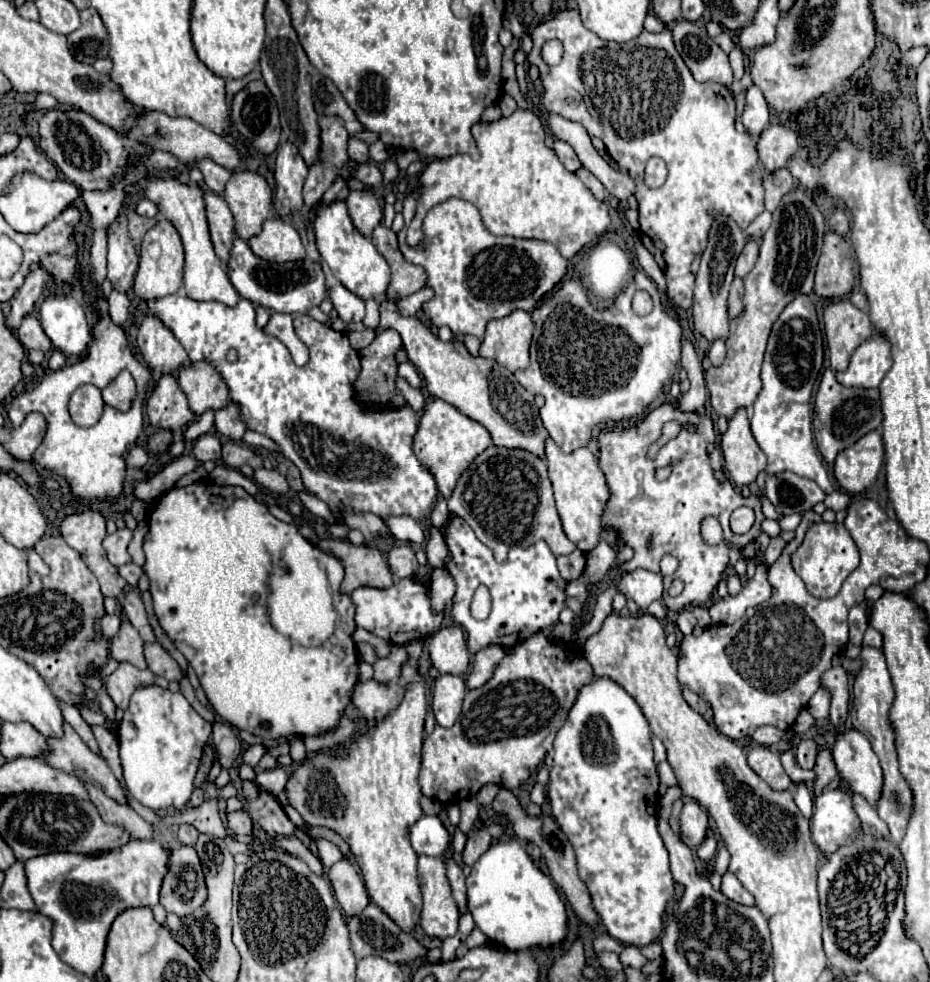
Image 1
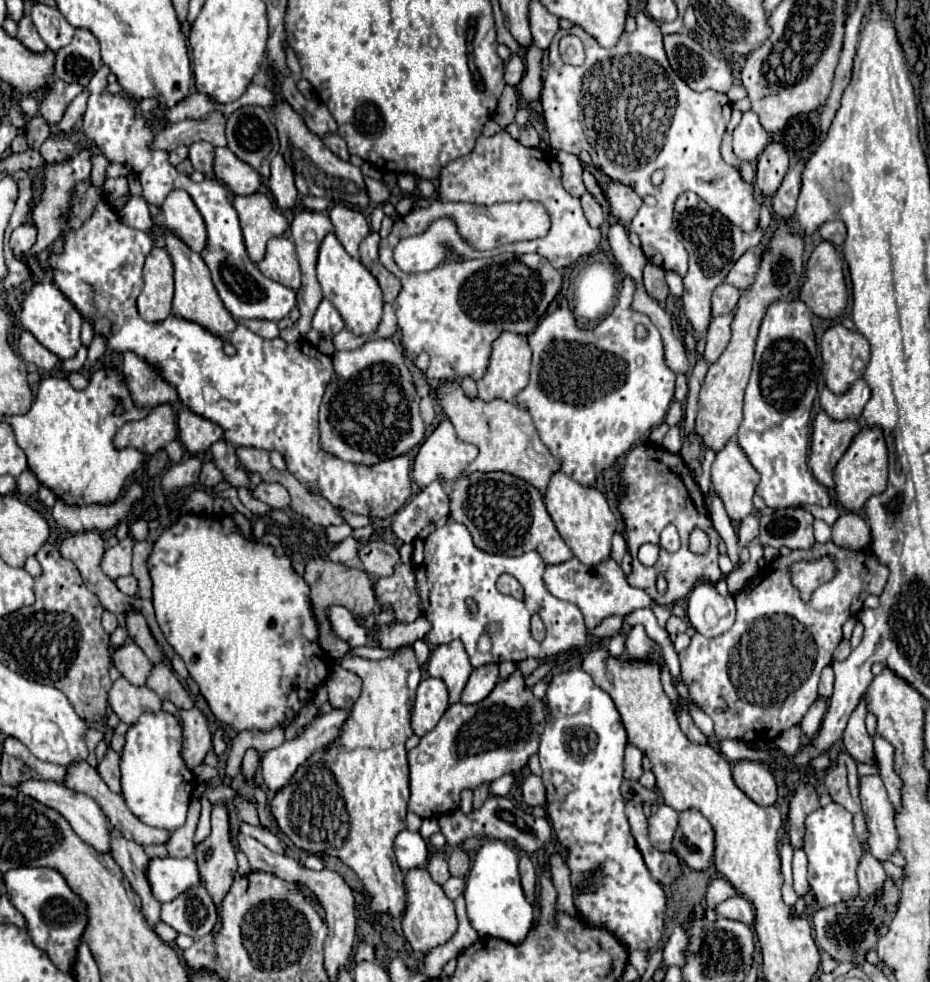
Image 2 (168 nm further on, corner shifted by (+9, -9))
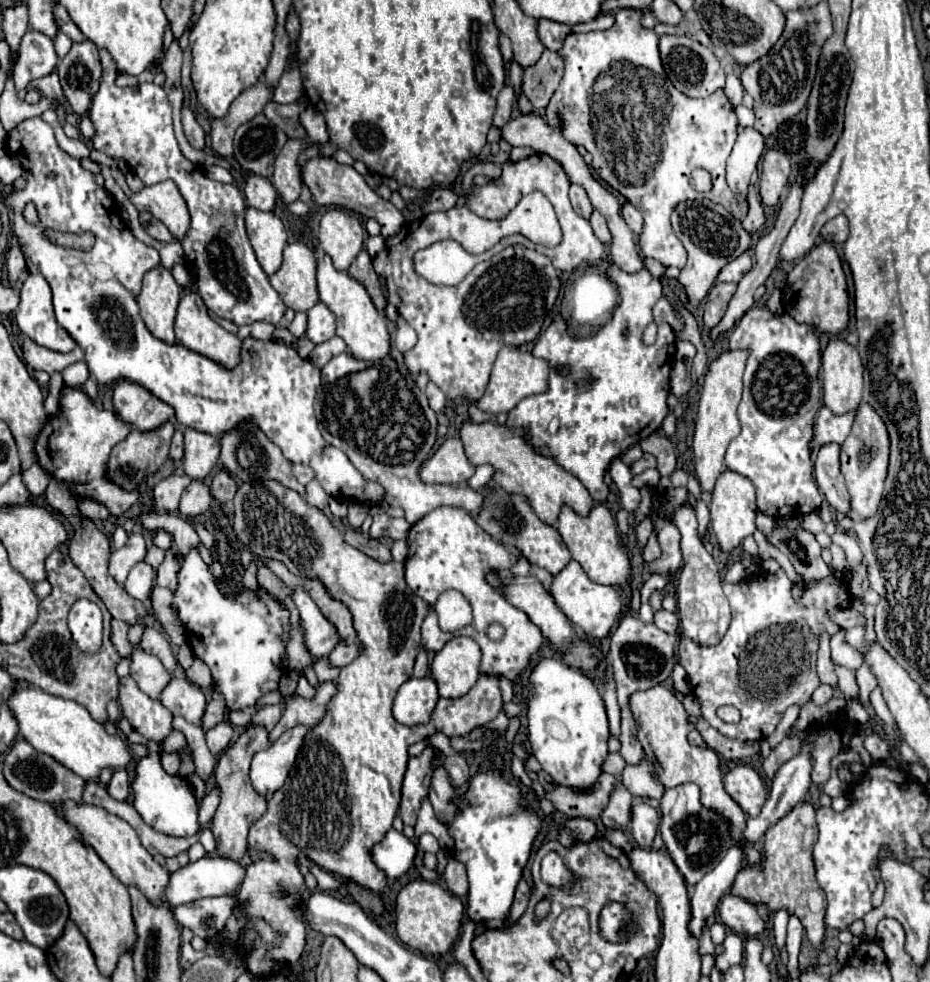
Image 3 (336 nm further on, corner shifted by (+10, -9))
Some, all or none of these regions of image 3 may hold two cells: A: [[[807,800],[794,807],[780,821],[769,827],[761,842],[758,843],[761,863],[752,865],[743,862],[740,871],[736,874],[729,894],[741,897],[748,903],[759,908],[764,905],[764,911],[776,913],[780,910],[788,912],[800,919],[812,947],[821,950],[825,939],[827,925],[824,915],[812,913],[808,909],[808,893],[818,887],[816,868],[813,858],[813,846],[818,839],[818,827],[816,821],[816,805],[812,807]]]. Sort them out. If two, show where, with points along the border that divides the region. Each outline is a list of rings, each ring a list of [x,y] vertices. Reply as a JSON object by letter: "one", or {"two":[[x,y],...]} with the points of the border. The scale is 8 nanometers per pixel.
{"A":"one"}

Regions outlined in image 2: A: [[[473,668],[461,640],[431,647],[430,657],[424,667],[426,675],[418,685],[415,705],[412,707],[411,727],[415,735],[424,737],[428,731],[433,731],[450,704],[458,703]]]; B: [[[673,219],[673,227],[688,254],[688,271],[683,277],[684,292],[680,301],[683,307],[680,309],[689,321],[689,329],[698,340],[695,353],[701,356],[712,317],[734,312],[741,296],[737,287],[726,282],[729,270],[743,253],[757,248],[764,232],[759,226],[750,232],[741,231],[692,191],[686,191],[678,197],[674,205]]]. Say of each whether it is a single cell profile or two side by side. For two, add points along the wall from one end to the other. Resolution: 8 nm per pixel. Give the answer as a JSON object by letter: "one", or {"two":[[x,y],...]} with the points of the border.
{"A":{"two":[[426,675],[438,677],[444,683],[448,691],[449,704]]},"B":{"two":[[725,282],[722,282],[712,293],[712,316]]}}

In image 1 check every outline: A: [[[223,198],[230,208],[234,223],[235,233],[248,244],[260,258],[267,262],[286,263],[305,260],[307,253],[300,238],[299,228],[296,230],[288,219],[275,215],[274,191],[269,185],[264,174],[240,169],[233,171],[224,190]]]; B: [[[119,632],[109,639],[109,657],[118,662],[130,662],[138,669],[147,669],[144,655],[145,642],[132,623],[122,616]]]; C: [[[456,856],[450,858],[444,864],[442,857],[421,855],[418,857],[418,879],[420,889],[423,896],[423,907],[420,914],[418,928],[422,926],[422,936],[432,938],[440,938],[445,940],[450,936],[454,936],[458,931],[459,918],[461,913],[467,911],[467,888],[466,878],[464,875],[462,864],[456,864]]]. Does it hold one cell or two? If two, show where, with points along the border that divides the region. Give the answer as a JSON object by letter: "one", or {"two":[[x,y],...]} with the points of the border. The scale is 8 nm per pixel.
{"A":{"two":[[274,215],[262,228],[248,241]]},"B":"one","C":{"two":[[445,864],[445,875],[450,885],[451,895],[457,903],[460,913]]}}

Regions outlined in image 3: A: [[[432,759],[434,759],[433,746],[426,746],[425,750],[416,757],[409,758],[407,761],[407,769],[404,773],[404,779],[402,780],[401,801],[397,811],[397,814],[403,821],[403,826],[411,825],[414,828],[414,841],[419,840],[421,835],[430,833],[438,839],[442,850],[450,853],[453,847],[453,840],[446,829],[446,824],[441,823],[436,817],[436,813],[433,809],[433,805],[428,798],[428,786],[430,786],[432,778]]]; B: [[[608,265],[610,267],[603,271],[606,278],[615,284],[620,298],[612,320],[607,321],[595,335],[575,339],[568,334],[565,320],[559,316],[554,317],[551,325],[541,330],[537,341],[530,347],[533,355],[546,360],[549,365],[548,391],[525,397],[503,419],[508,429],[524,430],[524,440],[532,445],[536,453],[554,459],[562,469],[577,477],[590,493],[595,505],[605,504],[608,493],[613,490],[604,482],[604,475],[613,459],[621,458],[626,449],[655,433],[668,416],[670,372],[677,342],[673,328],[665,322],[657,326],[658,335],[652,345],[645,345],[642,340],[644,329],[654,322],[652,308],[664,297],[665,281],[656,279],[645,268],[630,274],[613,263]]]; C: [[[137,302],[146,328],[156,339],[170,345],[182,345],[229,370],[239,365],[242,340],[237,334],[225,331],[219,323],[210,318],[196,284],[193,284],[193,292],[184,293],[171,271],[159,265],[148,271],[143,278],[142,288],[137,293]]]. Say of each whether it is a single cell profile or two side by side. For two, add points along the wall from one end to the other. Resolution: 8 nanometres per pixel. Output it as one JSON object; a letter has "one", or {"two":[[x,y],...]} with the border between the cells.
{"A":{"two":[[427,798],[421,802],[417,810],[415,823],[412,825]]},"B":"one","C":{"two":[[184,293],[177,304],[173,325],[175,341],[177,343]]}}

